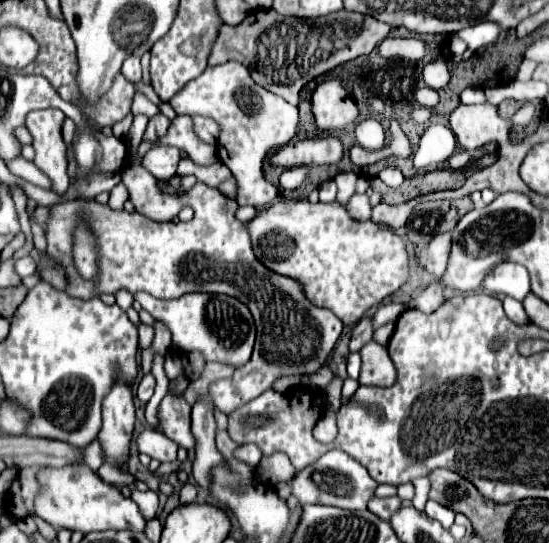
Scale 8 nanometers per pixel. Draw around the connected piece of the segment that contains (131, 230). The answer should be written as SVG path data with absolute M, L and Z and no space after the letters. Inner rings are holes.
M197 182L191 190L185 192L185 202L195 210L195 216L189 222L155 222L139 212L125 212L125 210L113 210L109 204L100 204L95 199L76 199L61 204L49 206L49 218L45 222L45 238L47 238L47 254L55 256L55 260L63 260L67 264L67 272L71 272L71 288L67 288L69 296L77 298L93 298L97 294L115 294L119 290L129 290L131 294L137 292L147 292L155 298L161 300L175 300L181 298L183 294L191 292L207 292L207 294L227 294L231 298L237 298L243 302L255 320L257 326L257 340L253 348L251 360L235 370L235 374L227 380L219 380L211 386L211 398L215 404L219 404L219 410L223 414L231 414L243 404L255 400L259 394L265 390L271 390L277 378L281 376L301 376L301 388L309 388L309 376L315 374L331 354L337 338L341 336L343 322L327 308L315 306L305 290L303 284L289 276L281 276L269 268L265 268L257 256L253 254L251 248L251 238L249 230L243 222L235 218L235 212L239 204L235 200L229 200L223 196L217 188L207 186L205 182ZM79 220L87 220L91 226L97 244L101 248L101 268L103 268L103 280L99 282L99 292L91 292L79 276L75 276L75 267L73 264L73 234L75 226Z

